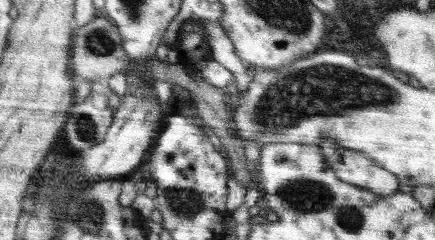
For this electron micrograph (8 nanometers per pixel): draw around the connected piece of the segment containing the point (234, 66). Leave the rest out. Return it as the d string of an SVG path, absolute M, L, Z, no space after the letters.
M203 19L202 24L208 31L210 48L212 49L211 57L236 77L239 93L247 91L248 85L252 81L252 76L248 73L248 66L236 55L232 40L230 40L222 25L209 19Z

